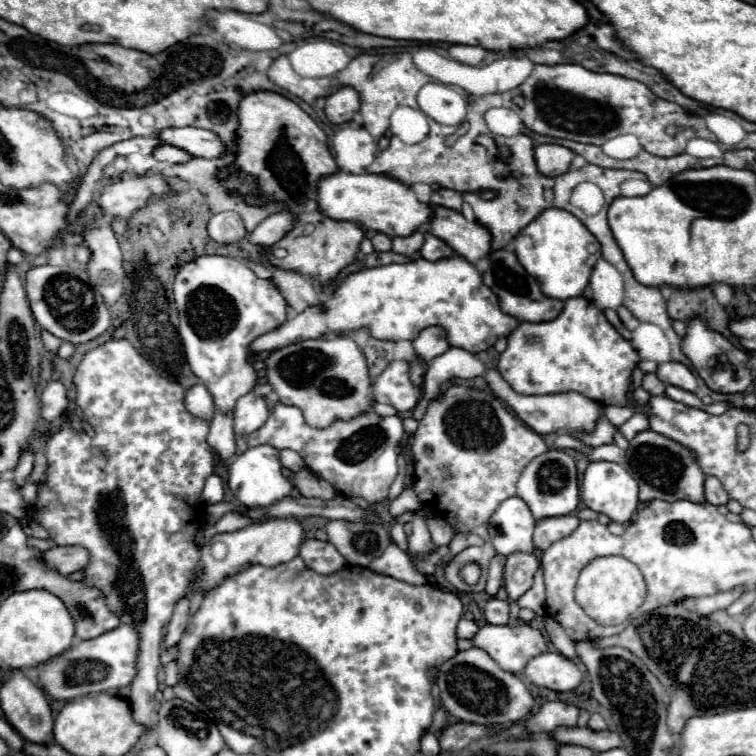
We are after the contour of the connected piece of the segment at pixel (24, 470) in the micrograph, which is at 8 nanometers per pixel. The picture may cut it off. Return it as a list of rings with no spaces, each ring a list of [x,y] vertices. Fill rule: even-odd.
[[[30,448],[24,450],[24,452],[22,452],[22,458],[20,458],[18,466],[16,466],[16,470],[12,472],[12,480],[14,480],[18,486],[22,486],[24,480],[30,476],[30,472],[32,472],[32,460],[34,460],[32,450],[30,450]]]

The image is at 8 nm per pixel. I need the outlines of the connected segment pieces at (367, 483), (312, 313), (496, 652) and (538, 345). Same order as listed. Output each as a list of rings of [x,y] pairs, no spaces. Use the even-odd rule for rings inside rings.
[[[276,404],[266,424],[252,432],[246,442],[248,446],[270,444],[278,450],[290,448],[304,458],[306,468],[328,480],[338,494],[358,494],[370,502],[384,502],[398,474],[398,446],[402,436],[404,426],[400,416],[382,418],[376,412],[364,412],[352,420],[334,420],[328,428],[312,428],[304,422],[298,408]]]
[[[460,256],[438,262],[420,258],[350,274],[338,286],[330,302],[292,314],[280,328],[258,336],[250,344],[250,352],[272,352],[324,334],[354,334],[360,328],[366,328],[378,340],[414,340],[428,326],[444,326],[450,346],[476,354],[494,346],[496,340],[514,330],[518,322],[500,310],[496,294],[484,286],[482,276],[468,260]]]
[[[516,622],[514,626],[484,624],[472,644],[486,650],[500,668],[512,674],[522,674],[528,660],[548,650],[546,634],[526,622]]]
[[[584,296],[564,302],[564,310],[550,322],[522,322],[502,352],[498,370],[518,394],[580,392],[604,404],[626,404],[632,370],[640,362],[638,352],[606,320],[604,312]]]

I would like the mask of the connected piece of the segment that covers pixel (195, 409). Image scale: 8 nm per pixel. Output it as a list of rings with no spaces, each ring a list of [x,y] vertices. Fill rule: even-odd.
[[[196,384],[192,386],[190,390],[186,390],[186,400],[184,400],[186,408],[190,414],[202,418],[202,420],[212,420],[214,416],[214,400],[212,400],[212,394],[202,386],[202,384]]]

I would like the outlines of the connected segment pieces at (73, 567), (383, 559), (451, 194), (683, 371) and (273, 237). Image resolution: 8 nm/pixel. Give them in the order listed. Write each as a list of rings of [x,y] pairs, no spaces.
[[[54,546],[52,550],[44,552],[46,564],[56,568],[62,574],[74,574],[88,566],[88,552],[80,546]]]
[[[390,544],[386,548],[386,552],[370,564],[370,570],[384,574],[384,576],[392,576],[396,580],[404,580],[408,584],[426,584],[428,582],[426,576],[416,572],[408,554],[402,552],[396,544]]]
[[[440,188],[432,194],[430,204],[434,206],[444,206],[444,208],[452,208],[456,212],[462,210],[462,194],[456,190],[448,190],[448,188]]]
[[[664,362],[664,364],[660,364],[656,376],[664,384],[672,384],[672,386],[678,386],[678,388],[688,390],[688,392],[696,392],[696,388],[698,388],[698,382],[692,376],[692,372],[680,362]]]
[[[284,210],[284,212],[276,212],[272,216],[268,216],[264,222],[260,222],[252,234],[248,234],[250,242],[258,244],[258,246],[272,246],[274,242],[278,242],[286,232],[290,232],[294,228],[296,218],[292,216],[292,212]]]

